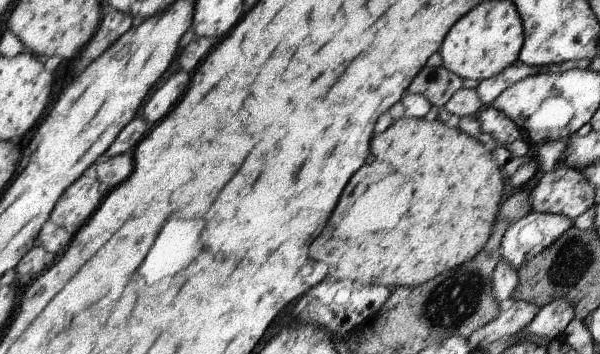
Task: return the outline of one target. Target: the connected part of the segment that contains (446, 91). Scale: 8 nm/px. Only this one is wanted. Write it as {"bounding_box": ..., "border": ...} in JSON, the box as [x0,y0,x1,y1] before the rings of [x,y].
{"bounding_box":[412,68,462,107],"border":[[[424,68],[420,76],[416,76],[416,84],[412,84],[412,92],[426,96],[432,106],[442,107],[460,88],[462,81],[457,74],[444,68]]]}

